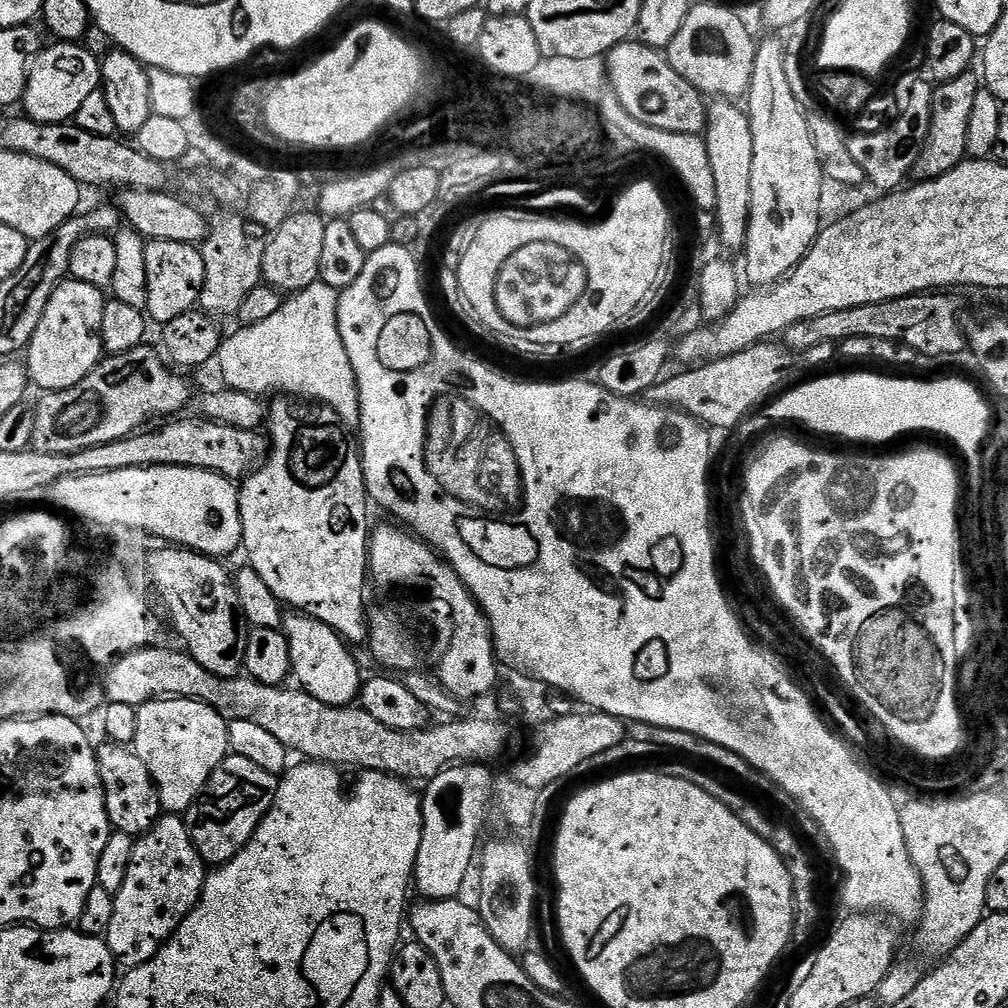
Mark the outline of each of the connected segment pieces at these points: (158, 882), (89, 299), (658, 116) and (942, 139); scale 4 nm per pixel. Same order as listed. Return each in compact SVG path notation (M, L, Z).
M176 814L161 815L158 823L136 840L134 854L130 854L130 870L126 870L126 882L122 882L122 890L114 894L114 915L106 937L112 957L125 969L137 968L154 958L188 917L190 910L194 910L204 889L205 875L206 865L190 838L187 823Z
M71 278L63 280L50 294L50 302L42 310L42 322L38 322L38 330L34 330L34 338L26 349L28 379L40 387L41 393L70 390L70 386L78 386L100 364L105 355L102 342L105 299L105 289Z
M639 42L615 44L606 53L606 67L613 94L638 122L658 130L673 131L674 134L700 136L703 133L708 123L705 97L686 82L674 66L670 66L663 51Z
M969 70L953 80L935 85L932 94L930 130L916 162L914 176L917 181L936 180L942 174L954 170L968 156L966 129L970 127L970 113L974 107L974 94L982 87L982 80L975 71Z

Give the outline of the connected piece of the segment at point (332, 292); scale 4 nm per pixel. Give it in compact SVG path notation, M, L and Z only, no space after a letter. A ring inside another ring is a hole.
M317 282L306 286L301 292L289 295L281 308L270 318L265 318L263 322L254 322L237 327L237 332L233 336L225 335L220 341L218 353L218 365L220 364L220 376L225 380L227 387L234 392L250 392L261 394L260 392L276 392L272 394L287 394L292 398L307 398L318 404L325 404L327 408L332 408L334 414L338 414L340 421L349 430L359 429L360 426L360 399L358 398L358 386L356 385L356 375L354 366L350 366L350 356L346 354L346 346L342 346L342 334L338 330L338 302L340 292L330 286Z

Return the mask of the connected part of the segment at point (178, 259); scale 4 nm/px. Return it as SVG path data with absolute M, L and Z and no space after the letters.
M149 240L146 243L146 290L149 321L163 326L174 322L178 314L193 311L199 305L204 285L204 263L199 247L186 242L162 242Z

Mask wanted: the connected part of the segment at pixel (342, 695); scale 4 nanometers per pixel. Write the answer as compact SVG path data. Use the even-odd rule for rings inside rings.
M285 615L282 628L288 637L288 649L292 659L291 675L294 680L296 676L295 683L303 691L318 698L318 702L335 708L349 707L359 697L362 687L360 668L352 657L353 649L340 639L337 632L330 630L330 626L318 622L313 616Z

